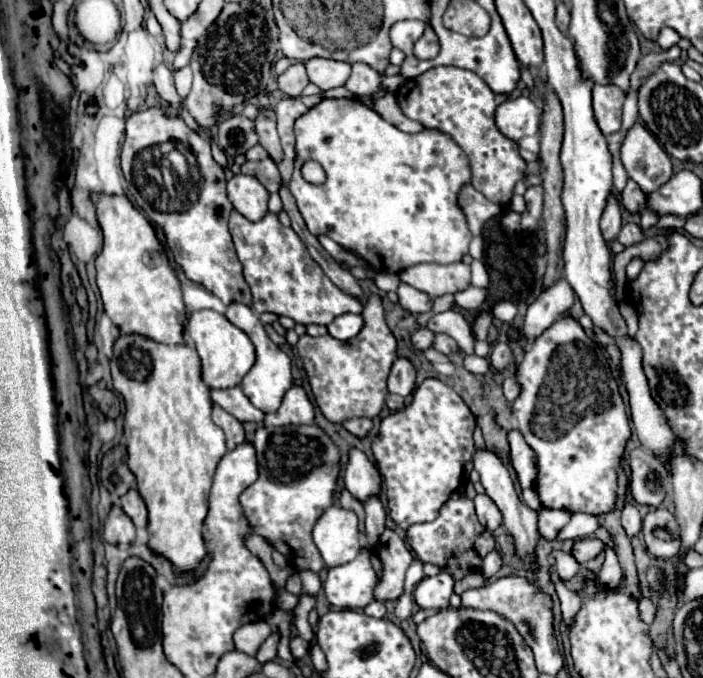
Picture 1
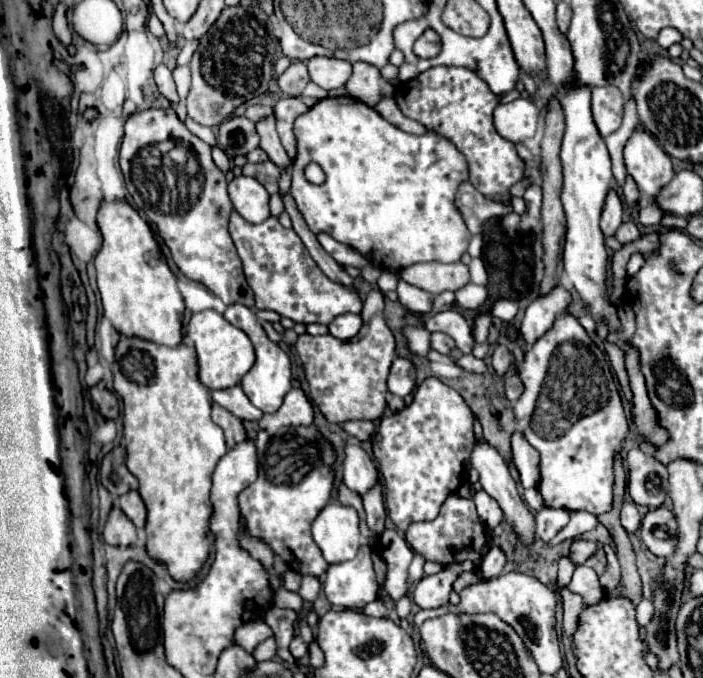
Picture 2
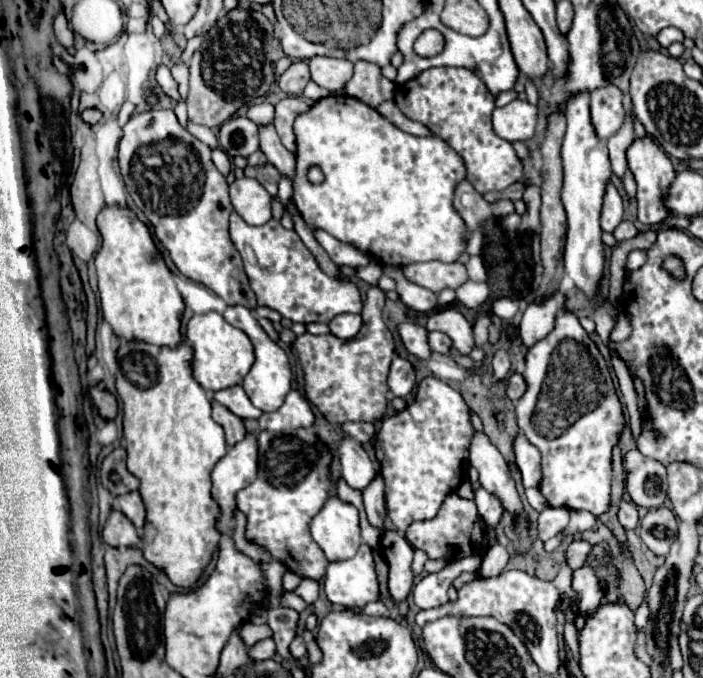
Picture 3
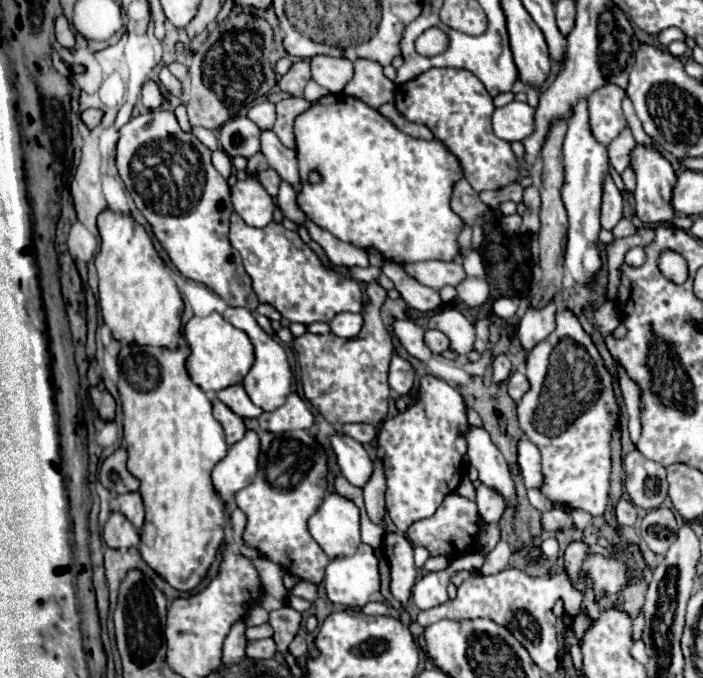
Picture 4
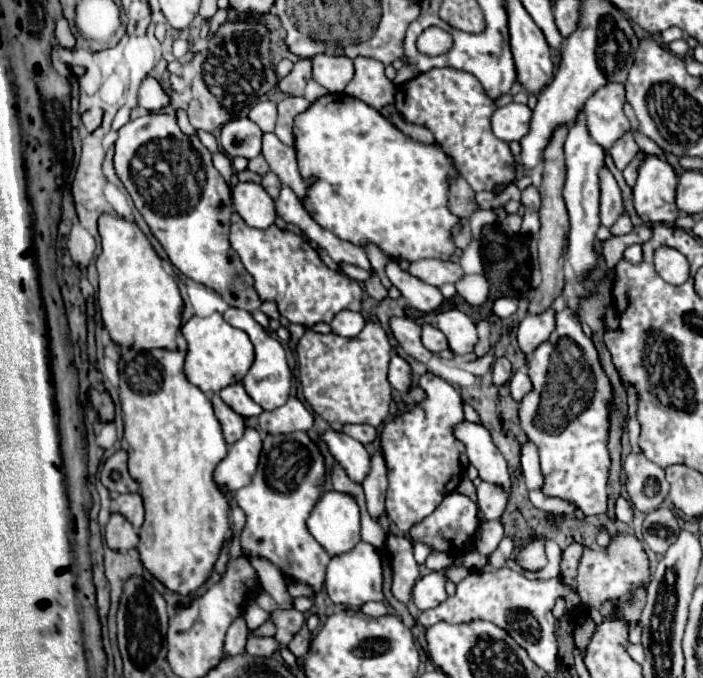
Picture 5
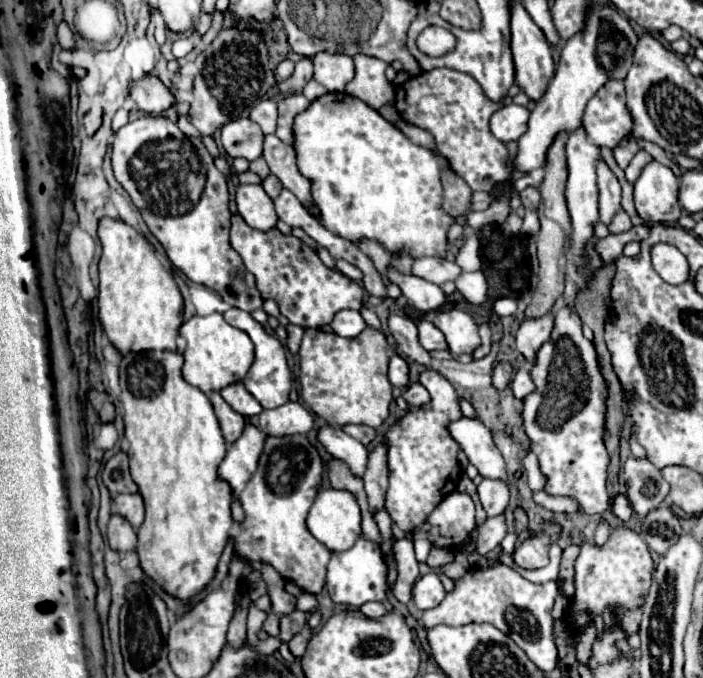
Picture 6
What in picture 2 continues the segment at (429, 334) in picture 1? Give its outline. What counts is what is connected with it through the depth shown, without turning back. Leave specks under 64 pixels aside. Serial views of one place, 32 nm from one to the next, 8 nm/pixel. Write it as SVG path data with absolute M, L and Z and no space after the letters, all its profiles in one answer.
M420 326L420 328L404 328L404 334L408 340L408 348L414 354L426 356L426 352L430 350L430 332L424 326Z

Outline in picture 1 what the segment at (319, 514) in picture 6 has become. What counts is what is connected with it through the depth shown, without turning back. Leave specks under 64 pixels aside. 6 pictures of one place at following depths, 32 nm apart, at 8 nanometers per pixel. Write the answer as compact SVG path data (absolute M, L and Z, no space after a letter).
M336 504L318 518L312 536L326 568L348 564L348 560L354 560L362 548L356 514Z

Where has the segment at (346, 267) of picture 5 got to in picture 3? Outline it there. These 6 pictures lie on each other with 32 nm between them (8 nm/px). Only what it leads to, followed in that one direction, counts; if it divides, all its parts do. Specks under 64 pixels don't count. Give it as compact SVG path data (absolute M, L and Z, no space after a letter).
M373 263L356 269L356 276L370 285L376 285L382 273L382 267L379 264Z

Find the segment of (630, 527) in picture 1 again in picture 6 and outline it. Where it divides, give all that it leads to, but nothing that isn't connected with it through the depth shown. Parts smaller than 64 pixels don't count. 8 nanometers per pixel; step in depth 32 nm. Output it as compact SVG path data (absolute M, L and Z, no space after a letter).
M616 496L616 500L614 500L614 506L612 506L612 512L622 520L622 522L628 522L630 518L632 518L632 506L630 506L630 502L628 502L628 498L626 496Z

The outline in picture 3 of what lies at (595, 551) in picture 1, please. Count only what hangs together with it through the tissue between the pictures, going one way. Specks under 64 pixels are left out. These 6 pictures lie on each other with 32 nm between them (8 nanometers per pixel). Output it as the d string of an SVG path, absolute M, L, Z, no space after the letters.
M576 540L576 542L572 542L572 544L568 546L568 552L566 552L566 560L568 560L568 564L572 566L572 570L580 568L580 566L586 562L586 558L590 556L590 552L592 552L592 544L590 544L590 542L586 542L586 540Z

